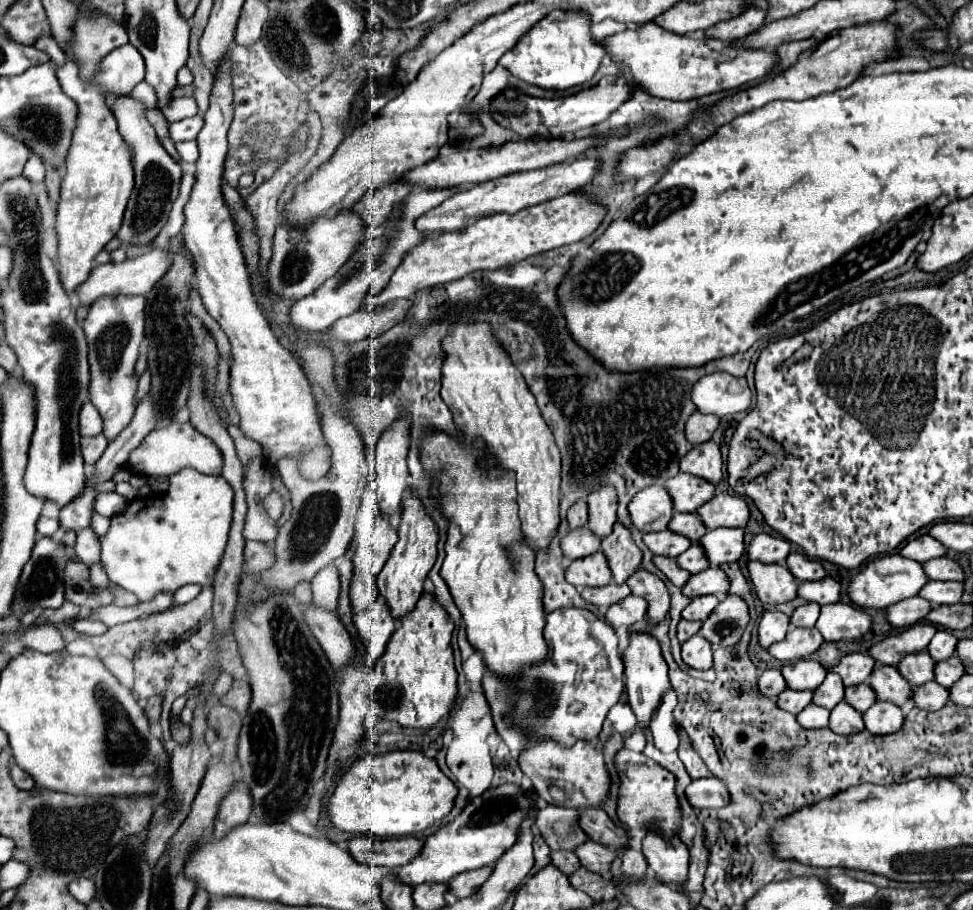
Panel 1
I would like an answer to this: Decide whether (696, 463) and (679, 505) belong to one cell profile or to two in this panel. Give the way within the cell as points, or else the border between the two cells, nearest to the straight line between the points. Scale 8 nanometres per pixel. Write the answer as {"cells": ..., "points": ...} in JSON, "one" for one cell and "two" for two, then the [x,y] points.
{"cells":"two","points":[[680,472],[690,473],[691,475],[701,477],[701,479],[705,479],[705,481],[710,481],[711,483],[714,483],[718,486]]}

